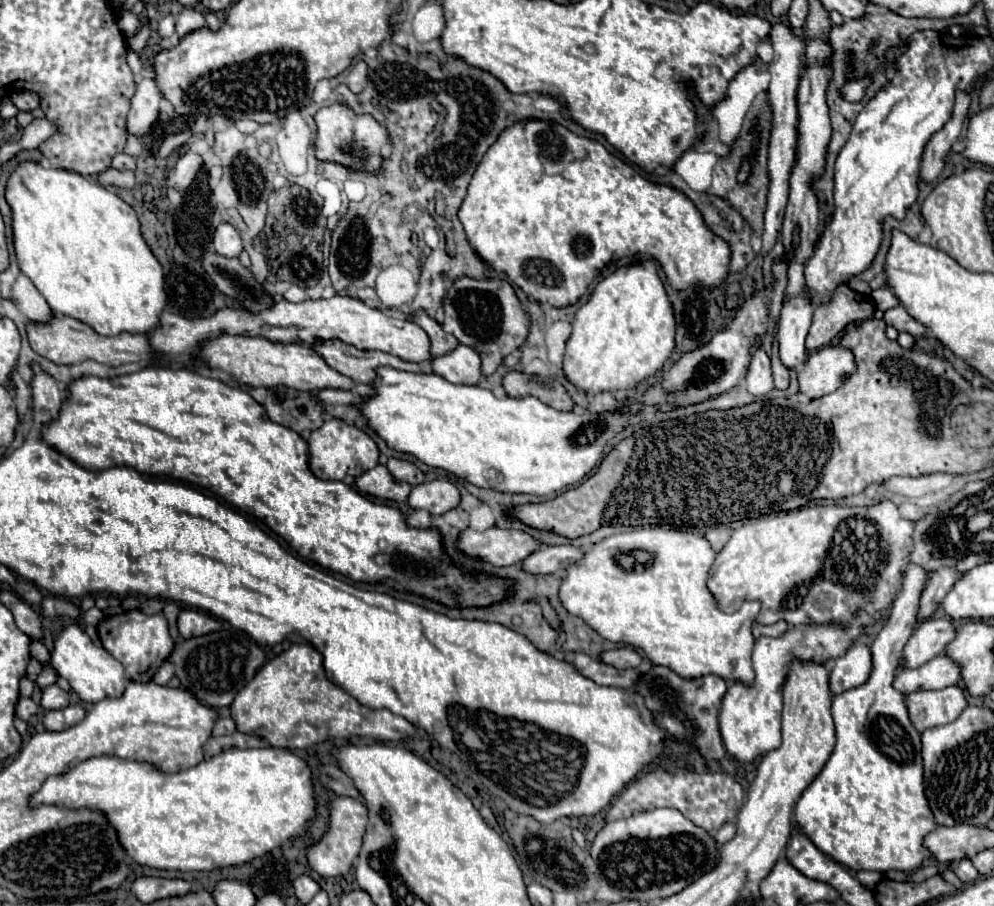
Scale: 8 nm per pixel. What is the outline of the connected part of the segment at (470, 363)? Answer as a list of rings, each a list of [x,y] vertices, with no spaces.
[[[458,346],[454,352],[446,356],[438,356],[432,360],[432,370],[446,378],[452,384],[466,384],[466,386],[478,386],[482,382],[482,368],[480,368],[480,356],[476,350],[470,350],[468,346]]]

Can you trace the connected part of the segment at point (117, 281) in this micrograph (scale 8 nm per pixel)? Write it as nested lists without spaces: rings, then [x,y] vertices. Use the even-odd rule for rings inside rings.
[[[28,160],[28,162],[18,162],[14,172],[10,174],[8,184],[6,184],[6,202],[12,210],[12,242],[14,242],[14,252],[16,252],[18,266],[20,266],[22,274],[28,276],[30,282],[38,288],[38,292],[46,298],[46,302],[50,302],[50,308],[56,314],[76,318],[76,320],[92,326],[94,330],[98,330],[98,334],[104,334],[104,336],[116,336],[120,332],[132,332],[132,334],[150,332],[158,326],[160,312],[166,306],[164,272],[162,272],[160,262],[154,258],[154,254],[150,252],[150,248],[146,246],[146,242],[140,234],[140,222],[138,222],[138,216],[136,216],[134,208],[128,206],[120,196],[108,192],[100,184],[90,182],[90,180],[86,180],[84,176],[80,176],[76,172],[68,172],[68,170],[62,170],[62,168],[42,168],[38,162]]]

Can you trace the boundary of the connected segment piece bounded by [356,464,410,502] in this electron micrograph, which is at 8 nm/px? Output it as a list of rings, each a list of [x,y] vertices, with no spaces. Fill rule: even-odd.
[[[376,466],[368,472],[364,472],[360,478],[356,478],[356,486],[370,496],[376,498],[390,498],[394,502],[406,502],[410,494],[410,486],[406,482],[398,482],[392,478],[392,474],[386,470],[386,466]]]

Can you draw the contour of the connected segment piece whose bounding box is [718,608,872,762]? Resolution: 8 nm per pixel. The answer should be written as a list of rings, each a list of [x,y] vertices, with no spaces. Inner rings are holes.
[[[858,608],[854,612],[852,622],[848,624],[836,624],[836,622],[804,624],[786,630],[778,638],[760,636],[754,644],[754,654],[752,654],[752,664],[756,672],[754,682],[750,686],[742,682],[734,682],[722,700],[718,724],[720,724],[720,734],[726,744],[726,750],[740,762],[752,762],[756,756],[762,756],[778,748],[782,742],[782,734],[780,734],[782,686],[790,670],[790,662],[800,660],[800,662],[824,664],[832,658],[840,658],[858,640],[858,636],[870,622],[872,618],[862,608]]]

